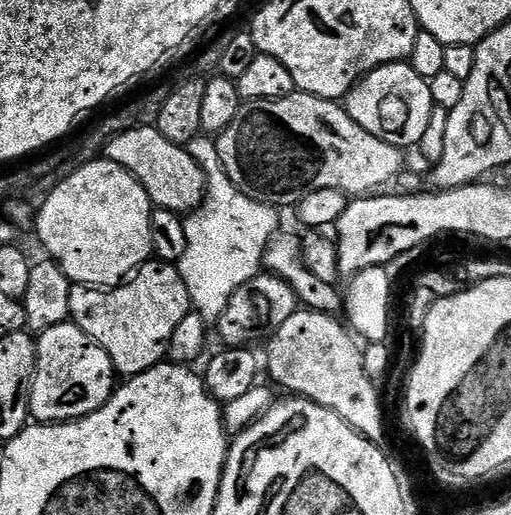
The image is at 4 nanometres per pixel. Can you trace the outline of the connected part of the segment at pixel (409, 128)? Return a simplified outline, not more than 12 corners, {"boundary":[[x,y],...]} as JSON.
{"boundary":[[408,61],[372,70],[345,95],[359,128],[420,147],[434,108]]}

